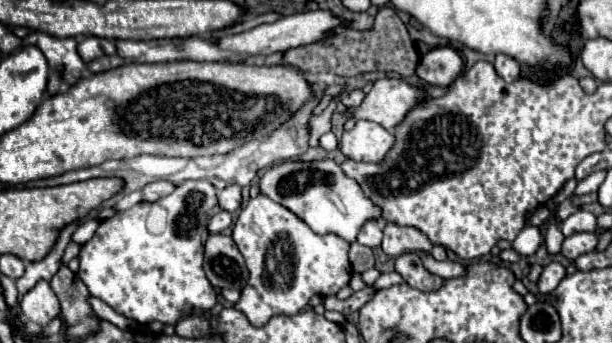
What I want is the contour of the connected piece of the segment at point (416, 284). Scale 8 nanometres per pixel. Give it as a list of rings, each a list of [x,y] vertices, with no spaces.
[[[408,252],[396,258],[396,272],[404,278],[404,282],[416,290],[428,292],[428,290],[438,290],[444,284],[444,278],[430,274],[424,266],[422,260],[418,258],[416,252]]]

